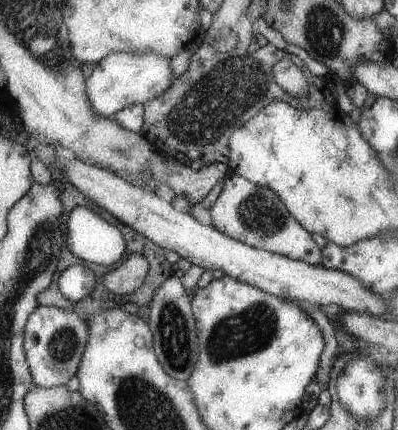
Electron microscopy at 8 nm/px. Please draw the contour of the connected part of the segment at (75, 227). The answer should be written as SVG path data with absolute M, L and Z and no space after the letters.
M75 208L68 212L66 232L74 256L99 266L115 264L128 245L117 227L90 210Z

